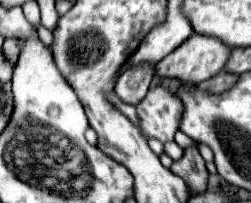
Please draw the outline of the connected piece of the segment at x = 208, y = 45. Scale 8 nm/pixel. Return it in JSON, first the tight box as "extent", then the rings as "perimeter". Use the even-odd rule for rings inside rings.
{"extent":[156,34,230,84],"perimeter":[[[192,34],[178,50],[170,52],[156,66],[156,76],[200,84],[218,74],[230,56],[230,48],[210,36]]]}

